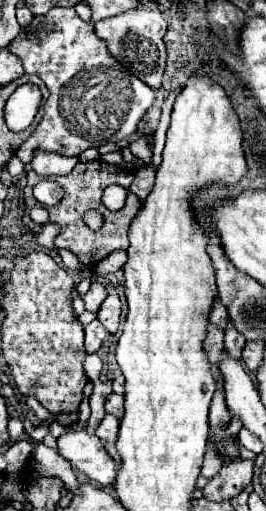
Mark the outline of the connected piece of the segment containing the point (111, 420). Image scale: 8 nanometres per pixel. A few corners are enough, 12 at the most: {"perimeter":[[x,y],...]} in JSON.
{"perimeter":[[105,415],[95,435],[119,463],[115,449],[119,419]]}

